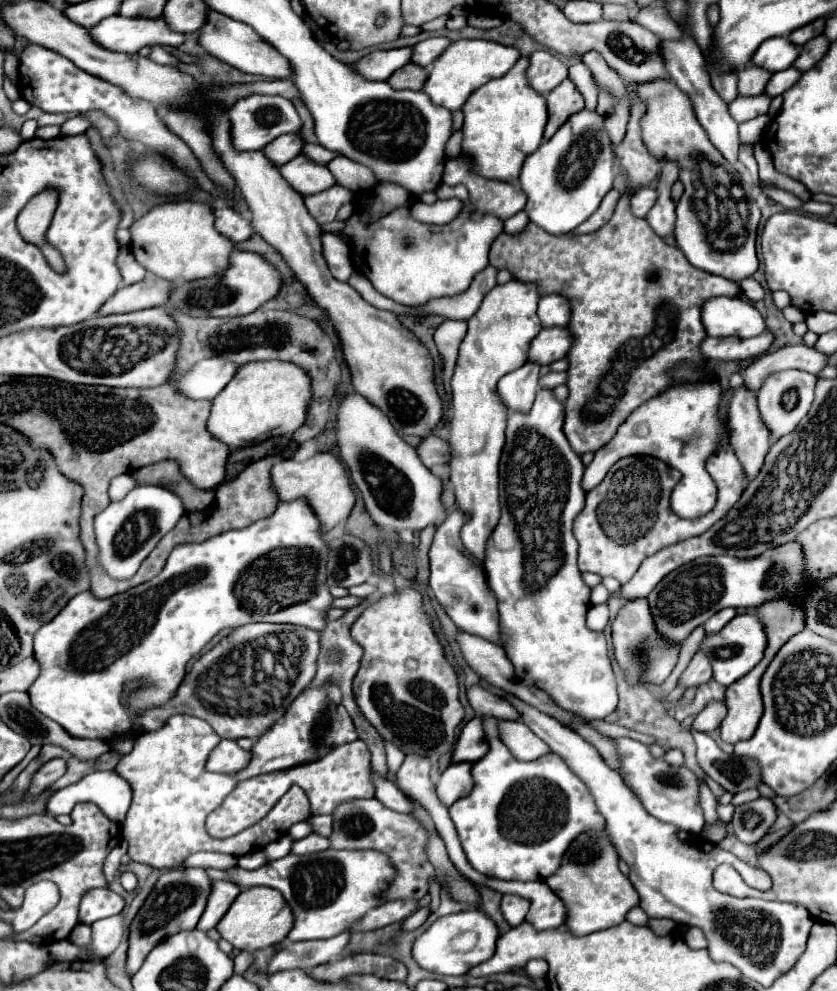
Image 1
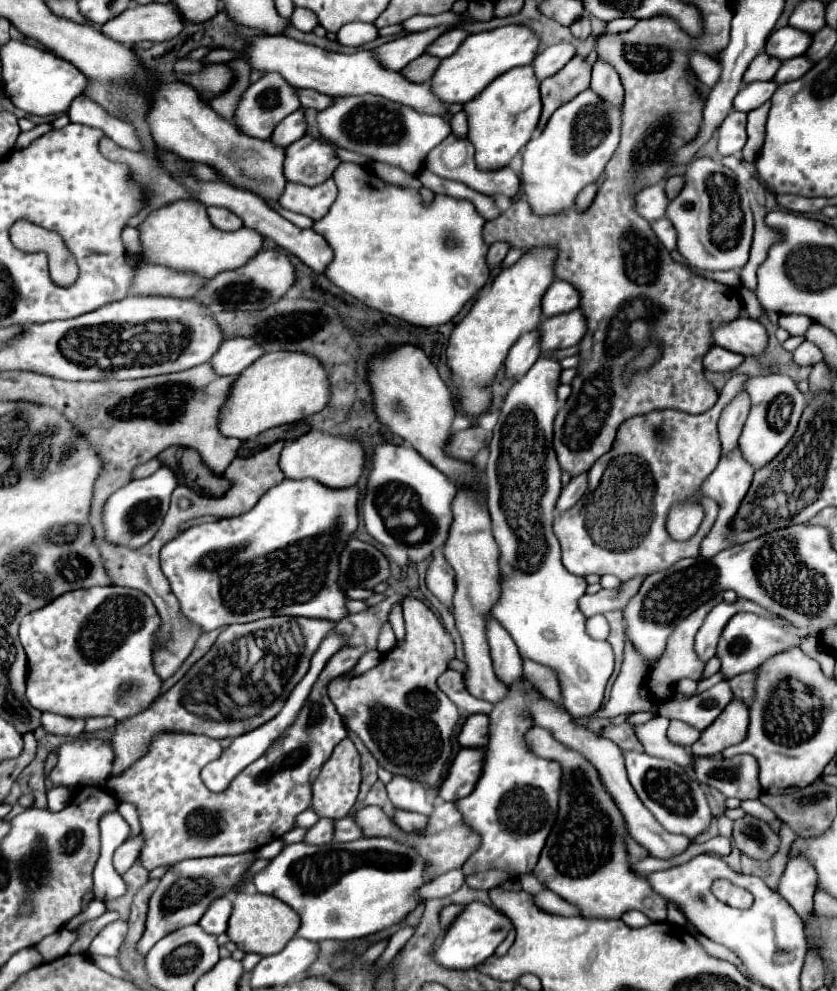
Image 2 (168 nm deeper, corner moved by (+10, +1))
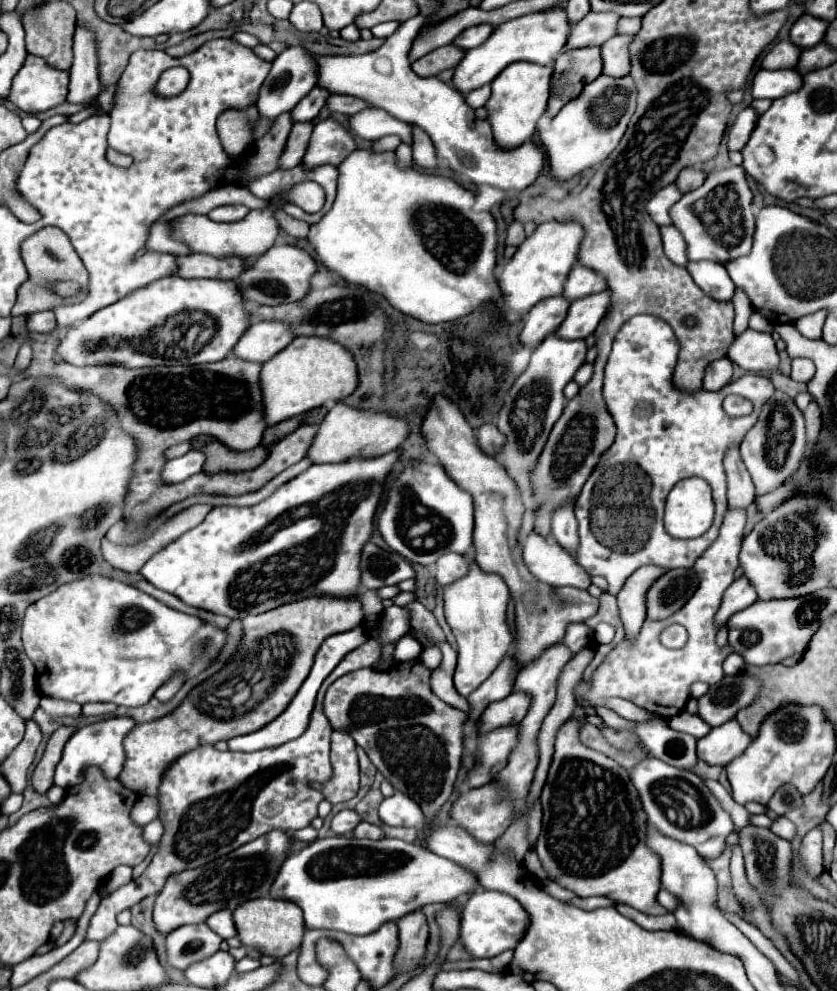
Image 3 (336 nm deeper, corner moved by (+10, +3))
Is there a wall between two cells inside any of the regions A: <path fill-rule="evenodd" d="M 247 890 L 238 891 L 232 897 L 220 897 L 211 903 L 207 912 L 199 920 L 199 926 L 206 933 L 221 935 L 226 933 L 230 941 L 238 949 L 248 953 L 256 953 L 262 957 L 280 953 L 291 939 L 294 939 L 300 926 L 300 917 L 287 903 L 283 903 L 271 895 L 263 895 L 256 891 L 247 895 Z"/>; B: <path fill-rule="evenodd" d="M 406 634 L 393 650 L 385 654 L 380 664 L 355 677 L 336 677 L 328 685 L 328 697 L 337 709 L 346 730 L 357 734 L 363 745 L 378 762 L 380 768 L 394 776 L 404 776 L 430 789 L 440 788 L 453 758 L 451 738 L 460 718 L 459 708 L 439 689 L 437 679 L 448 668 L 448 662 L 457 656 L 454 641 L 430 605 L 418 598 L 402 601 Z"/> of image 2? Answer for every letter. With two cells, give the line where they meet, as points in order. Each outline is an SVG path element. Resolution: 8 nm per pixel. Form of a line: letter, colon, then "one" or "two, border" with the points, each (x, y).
A: two, border (231, 897), (231, 911), (227, 921), (226, 932)
B: one

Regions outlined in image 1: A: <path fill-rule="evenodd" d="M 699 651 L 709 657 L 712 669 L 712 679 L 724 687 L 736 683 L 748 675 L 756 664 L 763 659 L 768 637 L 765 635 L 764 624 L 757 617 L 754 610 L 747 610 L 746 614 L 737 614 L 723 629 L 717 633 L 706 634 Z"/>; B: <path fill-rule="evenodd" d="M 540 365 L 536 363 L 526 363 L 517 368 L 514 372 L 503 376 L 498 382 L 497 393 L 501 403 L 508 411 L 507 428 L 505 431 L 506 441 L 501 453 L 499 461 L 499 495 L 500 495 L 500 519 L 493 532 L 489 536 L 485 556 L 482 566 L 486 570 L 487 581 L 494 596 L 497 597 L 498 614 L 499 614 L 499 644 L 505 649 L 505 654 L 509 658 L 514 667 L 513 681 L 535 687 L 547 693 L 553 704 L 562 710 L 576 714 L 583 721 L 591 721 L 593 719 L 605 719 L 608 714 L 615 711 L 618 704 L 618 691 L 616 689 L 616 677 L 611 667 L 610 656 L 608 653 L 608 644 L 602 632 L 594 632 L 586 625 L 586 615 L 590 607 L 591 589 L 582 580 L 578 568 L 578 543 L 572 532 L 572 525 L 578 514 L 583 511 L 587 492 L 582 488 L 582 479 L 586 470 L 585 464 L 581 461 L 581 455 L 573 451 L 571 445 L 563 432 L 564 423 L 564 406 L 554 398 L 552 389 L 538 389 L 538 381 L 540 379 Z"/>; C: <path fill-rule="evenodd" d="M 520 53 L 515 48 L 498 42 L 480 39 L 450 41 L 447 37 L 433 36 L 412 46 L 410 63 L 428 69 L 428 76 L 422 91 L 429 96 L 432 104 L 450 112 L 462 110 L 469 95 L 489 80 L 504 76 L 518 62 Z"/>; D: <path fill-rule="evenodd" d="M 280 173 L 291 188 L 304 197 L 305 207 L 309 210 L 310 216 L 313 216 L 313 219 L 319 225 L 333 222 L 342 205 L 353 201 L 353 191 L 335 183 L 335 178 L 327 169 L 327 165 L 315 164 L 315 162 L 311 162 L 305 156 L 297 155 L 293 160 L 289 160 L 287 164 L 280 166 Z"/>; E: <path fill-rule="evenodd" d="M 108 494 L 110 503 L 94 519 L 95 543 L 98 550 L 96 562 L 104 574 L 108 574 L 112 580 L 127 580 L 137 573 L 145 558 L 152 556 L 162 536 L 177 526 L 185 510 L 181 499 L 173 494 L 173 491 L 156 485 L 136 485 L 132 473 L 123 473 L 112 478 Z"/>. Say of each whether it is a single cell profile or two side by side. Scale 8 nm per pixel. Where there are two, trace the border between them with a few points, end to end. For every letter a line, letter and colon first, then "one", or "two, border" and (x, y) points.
A: one
B: two, border (538, 389), (527, 413), (519, 411), (508, 413)
C: two, border (452, 41), (439, 55), (428, 68)
D: two, border (335, 183), (322, 191), (304, 197)
E: two, border (136, 486), (121, 499), (110, 502)

